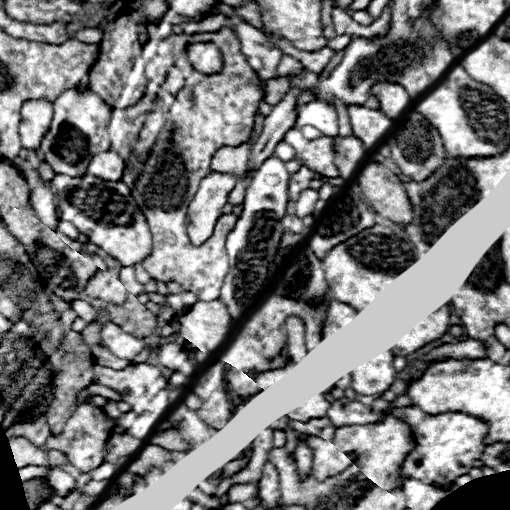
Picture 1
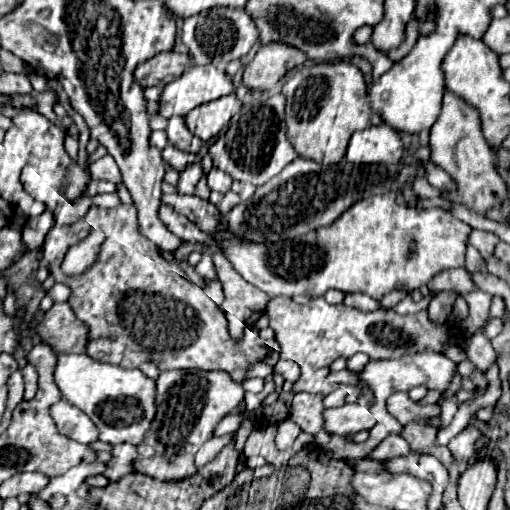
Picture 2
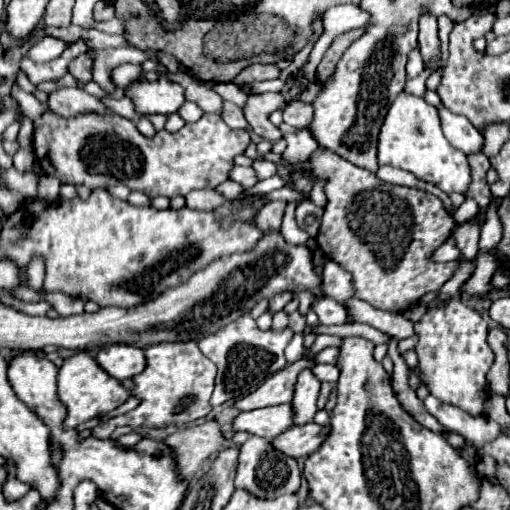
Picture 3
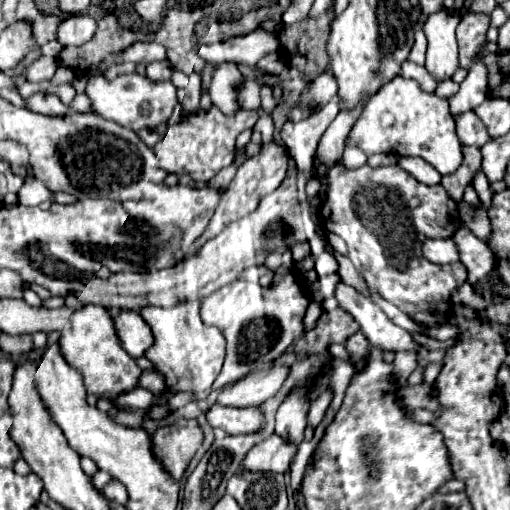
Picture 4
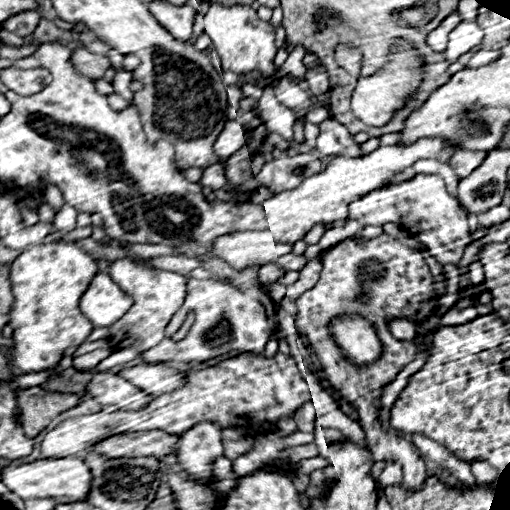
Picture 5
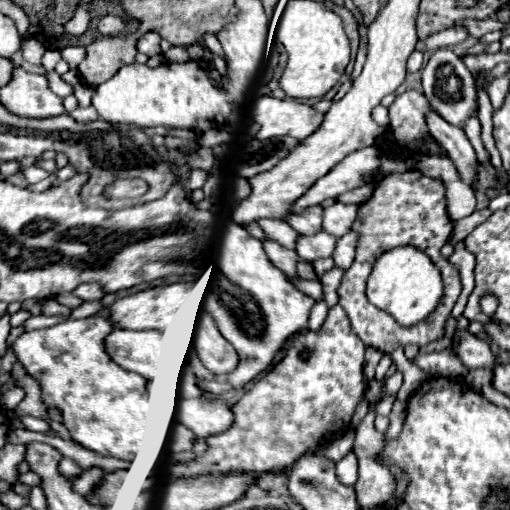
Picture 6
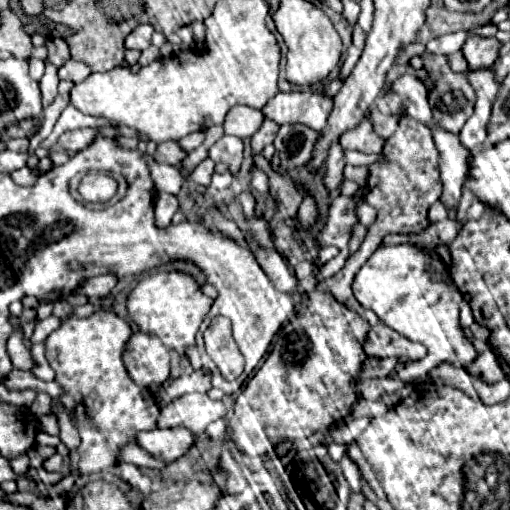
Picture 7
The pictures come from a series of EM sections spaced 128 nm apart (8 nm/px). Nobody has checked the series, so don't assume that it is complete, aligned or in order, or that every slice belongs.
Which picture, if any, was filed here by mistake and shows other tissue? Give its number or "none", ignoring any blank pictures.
none

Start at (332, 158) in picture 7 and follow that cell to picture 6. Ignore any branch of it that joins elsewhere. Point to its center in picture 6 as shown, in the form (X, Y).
(348, 177)

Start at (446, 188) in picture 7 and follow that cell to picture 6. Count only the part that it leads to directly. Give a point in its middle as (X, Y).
(457, 144)

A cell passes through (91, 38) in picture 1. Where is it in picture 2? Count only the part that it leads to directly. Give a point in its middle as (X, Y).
(29, 374)

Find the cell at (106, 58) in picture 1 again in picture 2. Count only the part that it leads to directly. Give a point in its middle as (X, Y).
(59, 328)

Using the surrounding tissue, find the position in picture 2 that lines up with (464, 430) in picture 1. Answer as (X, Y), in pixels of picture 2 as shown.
(469, 78)

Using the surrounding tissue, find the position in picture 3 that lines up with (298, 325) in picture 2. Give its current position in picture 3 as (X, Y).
(211, 176)

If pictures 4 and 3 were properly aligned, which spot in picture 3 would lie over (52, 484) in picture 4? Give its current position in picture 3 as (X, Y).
(41, 500)

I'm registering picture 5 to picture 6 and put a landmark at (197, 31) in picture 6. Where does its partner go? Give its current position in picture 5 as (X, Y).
(303, 10)

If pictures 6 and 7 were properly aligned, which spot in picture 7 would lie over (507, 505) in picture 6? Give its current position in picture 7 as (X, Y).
(497, 501)

